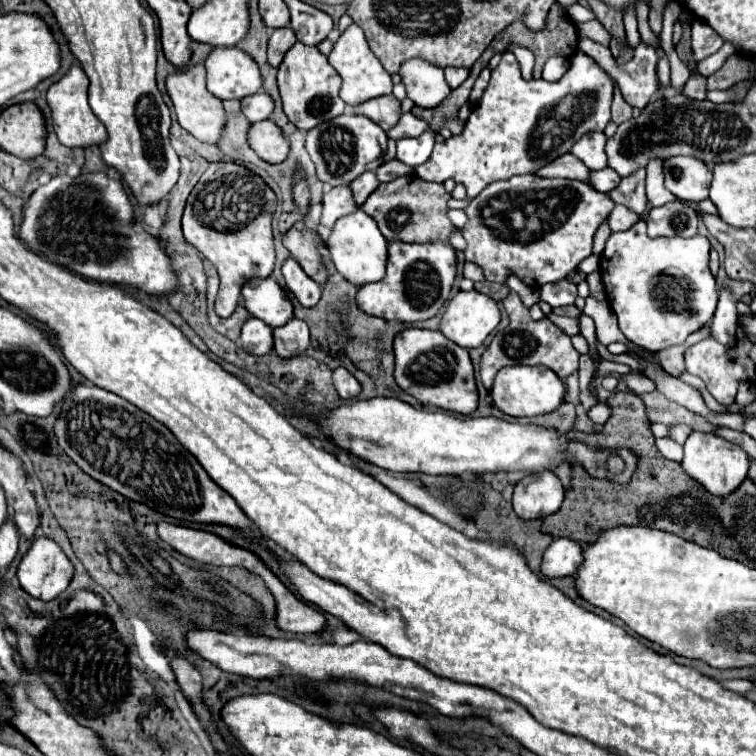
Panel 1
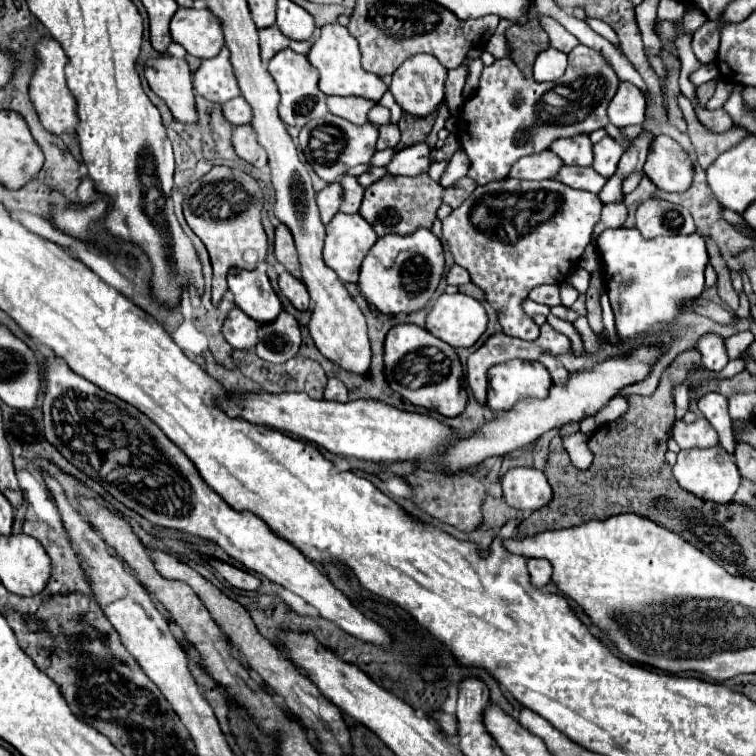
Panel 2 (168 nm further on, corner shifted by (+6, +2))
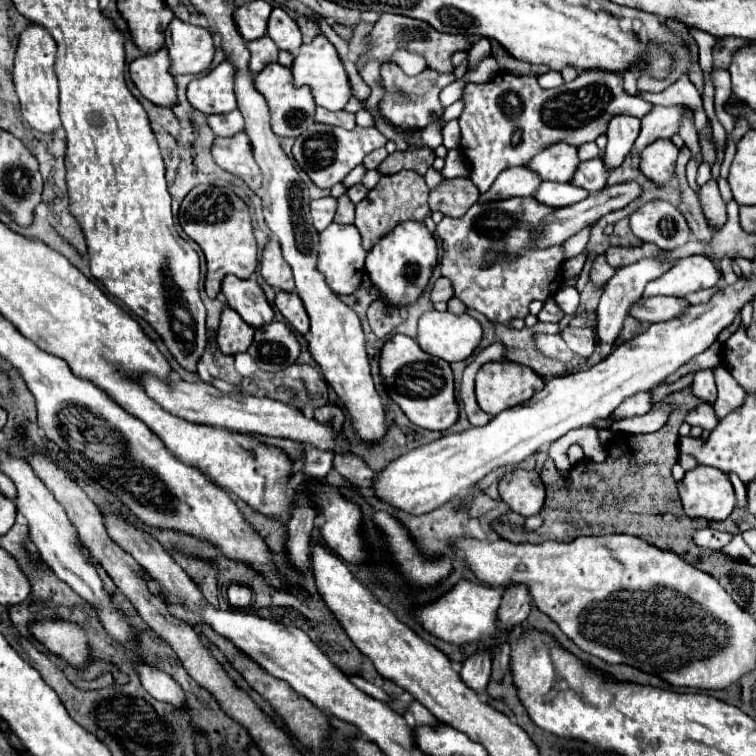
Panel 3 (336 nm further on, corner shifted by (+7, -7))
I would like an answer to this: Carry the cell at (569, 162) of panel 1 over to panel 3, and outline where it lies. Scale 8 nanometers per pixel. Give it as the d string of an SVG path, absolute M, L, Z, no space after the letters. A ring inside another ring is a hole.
M516 166L512 170L502 170L500 178L492 184L492 188L480 196L480 202L486 200L504 200L512 196L532 196L536 194L536 186L540 186L542 178L536 178L532 170L526 166Z

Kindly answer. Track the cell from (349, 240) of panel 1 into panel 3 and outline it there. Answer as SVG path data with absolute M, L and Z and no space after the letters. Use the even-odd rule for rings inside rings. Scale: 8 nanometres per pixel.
M330 224L324 232L320 232L320 246L318 246L318 270L326 276L328 286L336 294L352 294L362 286L364 280L364 258L366 250L362 246L360 232L356 226L344 224Z

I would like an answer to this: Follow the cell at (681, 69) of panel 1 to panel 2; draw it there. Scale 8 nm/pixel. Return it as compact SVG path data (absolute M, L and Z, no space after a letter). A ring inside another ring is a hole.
M679 95L679 107L685 115L685 121L689 125L689 131L687 135L691 137L691 143L695 147L695 153L697 153L697 161L701 165L701 169L707 169L719 153L723 153L725 149L737 145L743 137L747 137L747 129L745 127L733 127L721 135L713 135L709 133L699 121L697 121L697 115L693 111L693 105L691 101L685 97L685 95Z

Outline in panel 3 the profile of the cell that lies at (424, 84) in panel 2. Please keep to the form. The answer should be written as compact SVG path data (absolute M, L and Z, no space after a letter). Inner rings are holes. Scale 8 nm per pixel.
M392 64L390 66L390 80L384 76L386 96L382 98L378 108L390 122L394 122L396 126L400 126L404 130L406 128L424 128L442 116L444 108L438 100L438 94L450 82L454 82L454 74L438 74L436 70L426 68L418 76L406 76L396 64Z

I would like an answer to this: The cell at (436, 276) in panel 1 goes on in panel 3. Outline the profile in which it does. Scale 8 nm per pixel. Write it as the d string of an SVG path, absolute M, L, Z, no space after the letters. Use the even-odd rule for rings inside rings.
M402 222L388 236L384 236L366 256L366 272L372 286L380 292L380 298L388 306L408 308L424 294L432 270L436 266L438 252L436 240L422 222Z

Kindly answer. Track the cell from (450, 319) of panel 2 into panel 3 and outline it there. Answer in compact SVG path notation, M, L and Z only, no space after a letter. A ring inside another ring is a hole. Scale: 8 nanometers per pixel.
M426 312L422 314L420 322L418 322L418 336L416 342L420 344L422 350L426 350L432 356L444 358L446 362L460 362L466 360L480 344L482 340L482 326L476 318L472 318L470 314L452 314L452 312Z

